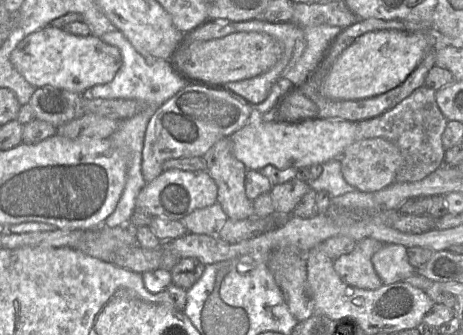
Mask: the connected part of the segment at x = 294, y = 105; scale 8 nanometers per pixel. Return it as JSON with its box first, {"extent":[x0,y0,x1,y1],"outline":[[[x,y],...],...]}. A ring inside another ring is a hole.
{"extent":[275,18,435,123],"outline":[[[377,18],[359,19],[336,36],[325,53],[320,65],[312,73],[303,85],[297,87],[277,106],[275,112],[275,121],[281,123],[295,123],[306,119],[343,119],[351,122],[359,122],[374,118],[392,109],[400,101],[408,97],[417,88],[424,85],[425,77],[428,71],[435,65],[435,49],[431,43],[430,50],[426,56],[417,65],[417,67],[408,75],[408,77],[397,87],[374,97],[361,100],[331,100],[322,95],[322,83],[329,74],[332,66],[338,57],[355,41],[359,36],[373,31],[398,30],[406,32],[423,31],[426,32],[424,24],[415,23],[406,20],[381,20]]]}

